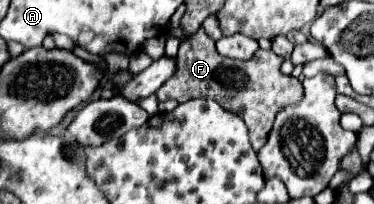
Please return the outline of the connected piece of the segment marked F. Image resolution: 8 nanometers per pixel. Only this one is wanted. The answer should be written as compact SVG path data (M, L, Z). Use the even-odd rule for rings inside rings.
M202 26L194 35L182 39L176 59L178 59L178 71L156 91L158 101L176 99L178 103L182 103L196 97L204 97L204 99L210 97L218 101L226 111L232 111L244 119L250 131L250 143L256 151L264 147L268 139L268 131L272 129L272 123L276 119L276 113L304 99L302 81L298 77L284 75L280 71L280 65L284 63L280 55L276 55L274 51L258 49L256 55L246 61L226 59L216 51L214 39L206 35Z

